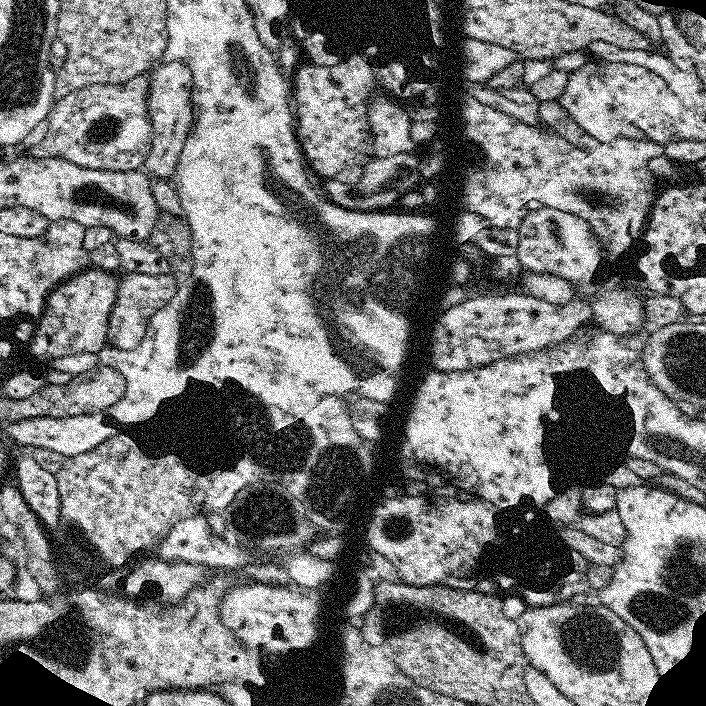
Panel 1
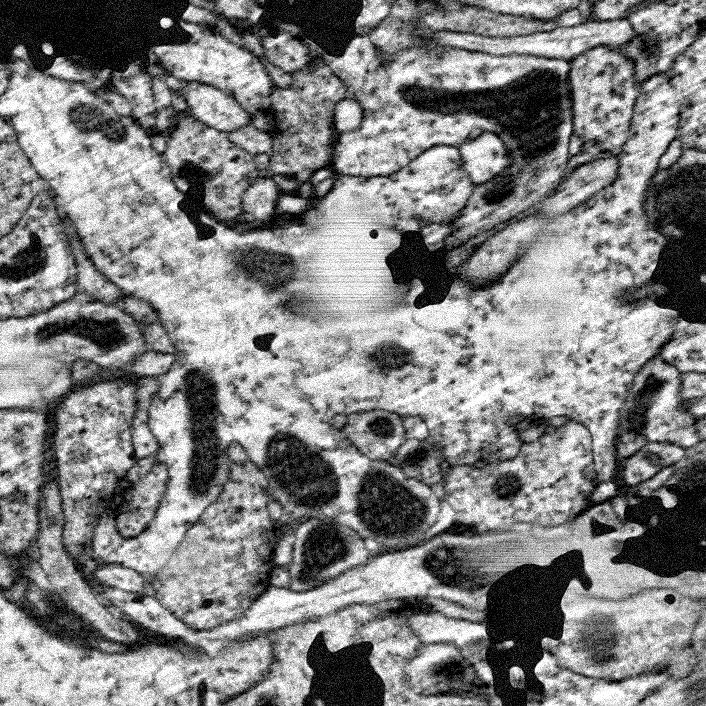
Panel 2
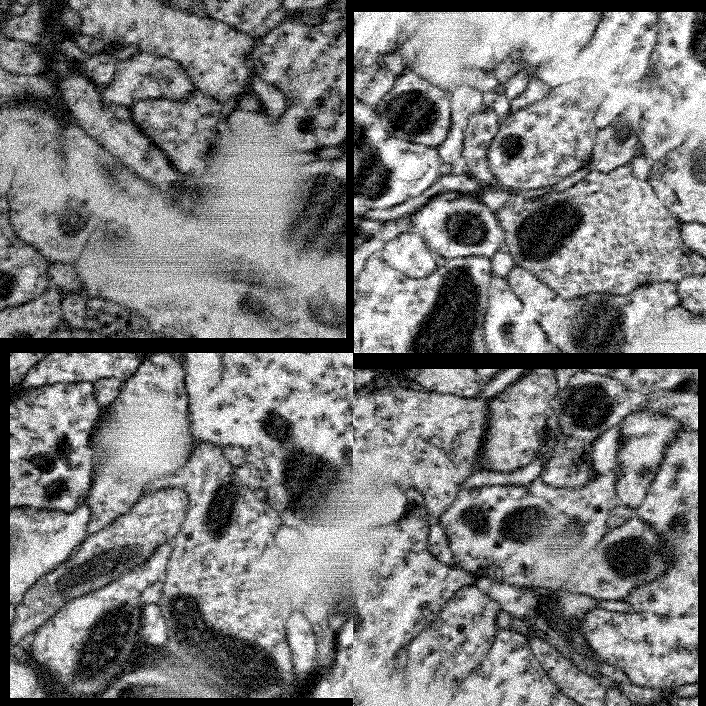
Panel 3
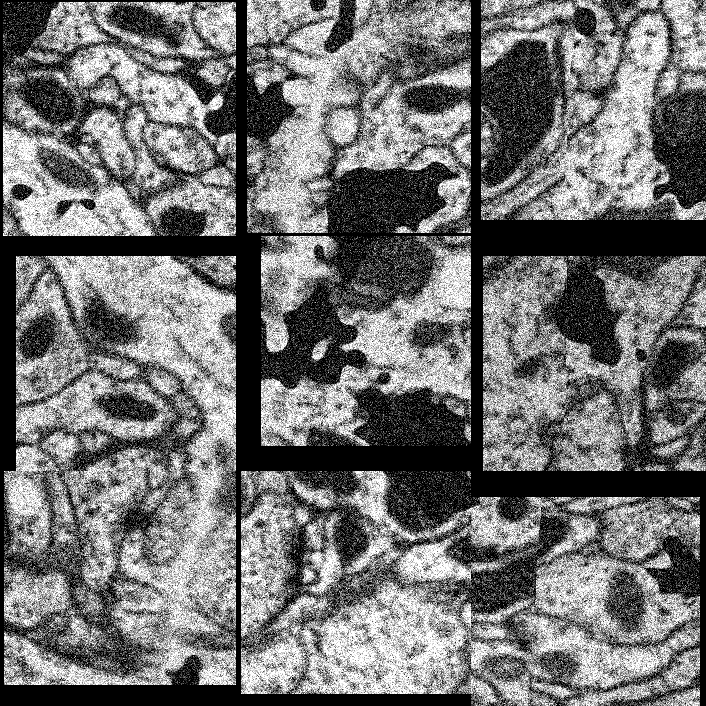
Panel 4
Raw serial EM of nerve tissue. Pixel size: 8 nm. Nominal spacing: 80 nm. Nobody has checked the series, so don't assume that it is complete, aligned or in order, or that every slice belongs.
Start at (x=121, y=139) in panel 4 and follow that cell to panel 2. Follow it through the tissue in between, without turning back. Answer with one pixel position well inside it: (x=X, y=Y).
(x=131, y=80)

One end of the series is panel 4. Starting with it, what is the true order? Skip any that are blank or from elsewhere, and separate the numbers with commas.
4, 2, 1, 3

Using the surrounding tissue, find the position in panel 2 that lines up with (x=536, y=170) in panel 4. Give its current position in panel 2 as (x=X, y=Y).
(x=543, y=195)

